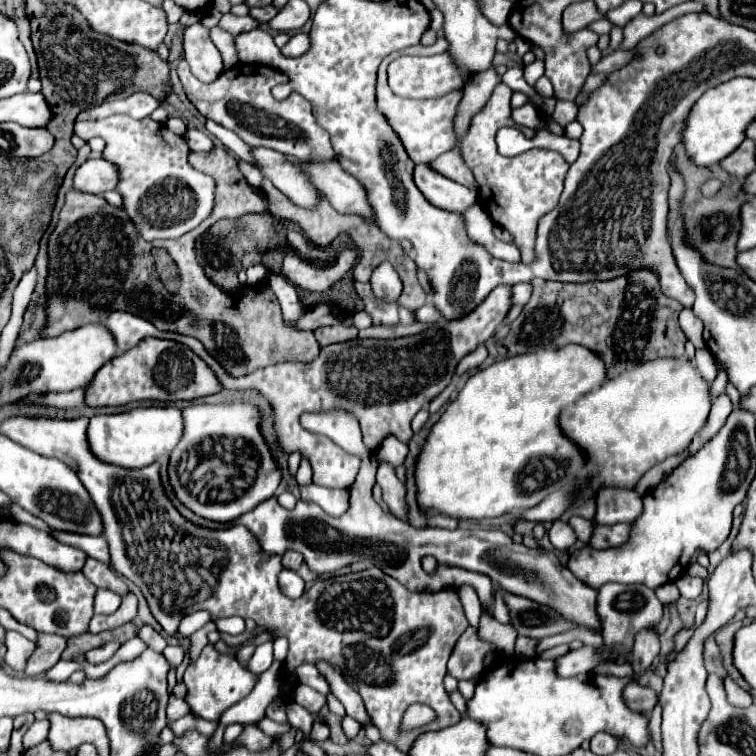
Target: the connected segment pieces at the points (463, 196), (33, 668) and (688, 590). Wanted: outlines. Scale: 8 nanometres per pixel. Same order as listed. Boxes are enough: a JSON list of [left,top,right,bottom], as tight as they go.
[[414,163,478,213],[24,633,66,677],[674,575,704,599]]

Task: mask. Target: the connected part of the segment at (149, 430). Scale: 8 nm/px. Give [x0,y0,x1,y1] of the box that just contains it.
[88,407,182,469]

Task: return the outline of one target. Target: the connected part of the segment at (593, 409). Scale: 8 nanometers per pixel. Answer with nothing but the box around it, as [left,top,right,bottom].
[560,357,710,489]

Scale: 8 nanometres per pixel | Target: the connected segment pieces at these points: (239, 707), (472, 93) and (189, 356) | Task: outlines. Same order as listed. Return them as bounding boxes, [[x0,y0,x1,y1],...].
[[210,661,282,745],[454,69,500,137],[86,337,222,407]]

